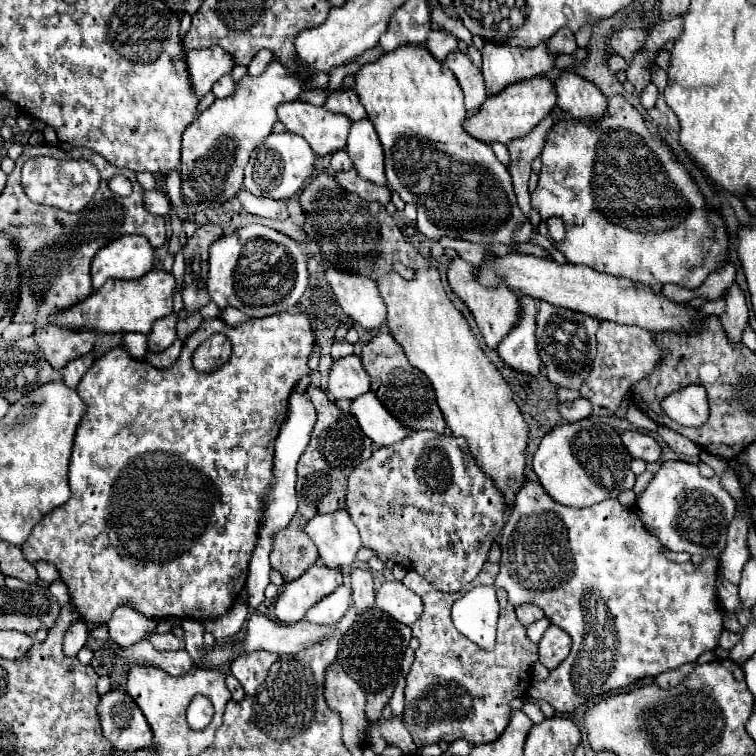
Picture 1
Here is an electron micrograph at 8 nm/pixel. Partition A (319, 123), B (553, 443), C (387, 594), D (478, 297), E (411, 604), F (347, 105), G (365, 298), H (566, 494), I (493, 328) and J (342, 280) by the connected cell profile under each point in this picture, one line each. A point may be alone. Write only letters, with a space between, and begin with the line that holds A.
A
B H
C E
D I
F
G J

